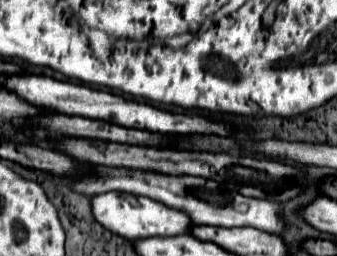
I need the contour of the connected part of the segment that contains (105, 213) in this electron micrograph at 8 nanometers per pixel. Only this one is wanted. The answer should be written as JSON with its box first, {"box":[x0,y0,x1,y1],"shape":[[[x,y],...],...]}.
{"box":[91,192,193,240],"shape":[[[105,192],[105,194],[91,198],[91,208],[93,208],[95,220],[103,228],[107,228],[127,240],[149,238],[149,236],[177,236],[177,234],[185,234],[193,226],[193,222],[189,220],[187,214],[173,210],[173,208],[167,208],[165,204],[159,204],[159,202],[149,200],[145,196]]]}

